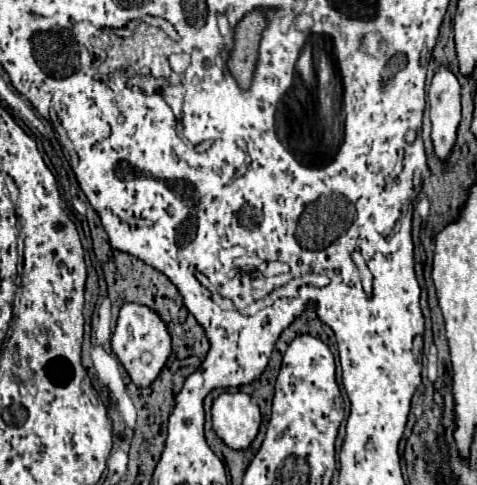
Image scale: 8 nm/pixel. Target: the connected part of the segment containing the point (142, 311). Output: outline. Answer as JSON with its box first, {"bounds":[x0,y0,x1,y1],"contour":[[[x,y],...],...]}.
{"bounds":[112,304,172,386],"contour":[[[124,304],[119,311],[116,330],[112,336],[112,350],[126,368],[128,376],[136,386],[150,386],[164,368],[169,353],[172,350],[171,336],[166,330],[166,324],[160,320],[156,312],[150,312],[150,308],[142,308],[140,304]]]}

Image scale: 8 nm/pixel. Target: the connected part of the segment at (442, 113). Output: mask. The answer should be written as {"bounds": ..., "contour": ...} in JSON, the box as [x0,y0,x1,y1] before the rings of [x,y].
{"bounds":[428,66,460,162],"contour":[[[440,66],[434,74],[428,100],[434,152],[442,162],[448,162],[460,124],[460,84],[448,68]]]}

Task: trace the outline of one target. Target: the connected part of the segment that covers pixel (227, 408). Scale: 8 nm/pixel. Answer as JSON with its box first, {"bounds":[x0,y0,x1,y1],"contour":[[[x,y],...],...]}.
{"bounds":[212,392,260,450],"contour":[[[224,392],[212,404],[212,428],[234,450],[244,450],[252,444],[260,422],[258,406],[244,392]]]}

